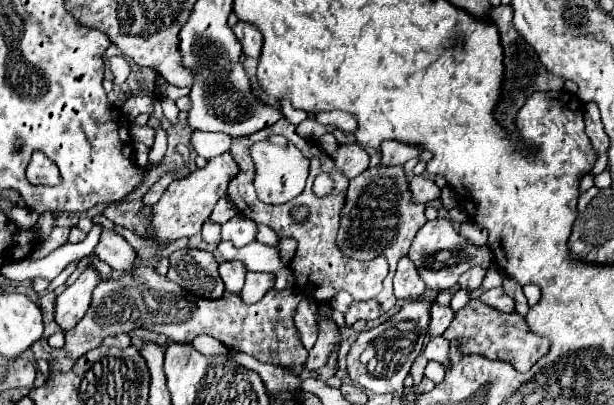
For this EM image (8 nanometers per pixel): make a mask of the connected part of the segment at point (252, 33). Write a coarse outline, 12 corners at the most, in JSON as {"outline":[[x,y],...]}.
{"outline":[[237,22],[233,32],[243,54],[259,58],[263,36],[247,22]]}

